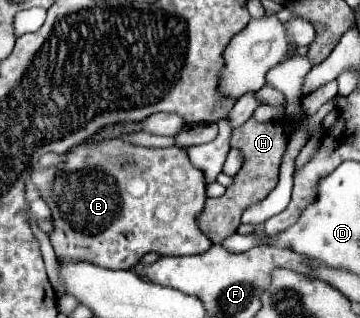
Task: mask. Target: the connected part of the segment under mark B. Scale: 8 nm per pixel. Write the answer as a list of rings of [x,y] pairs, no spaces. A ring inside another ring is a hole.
[[[122,138],[88,142],[68,150],[58,166],[32,170],[30,180],[38,188],[40,198],[52,210],[54,232],[50,234],[50,242],[60,260],[88,260],[102,268],[130,270],[148,252],[162,256],[186,256],[202,254],[212,246],[212,240],[198,228],[198,216],[206,202],[204,174],[190,162],[186,148],[142,148],[128,144]],[[122,156],[126,156],[130,164],[122,164]],[[142,174],[148,182],[148,192],[136,198],[126,190],[126,186],[134,176]]]

